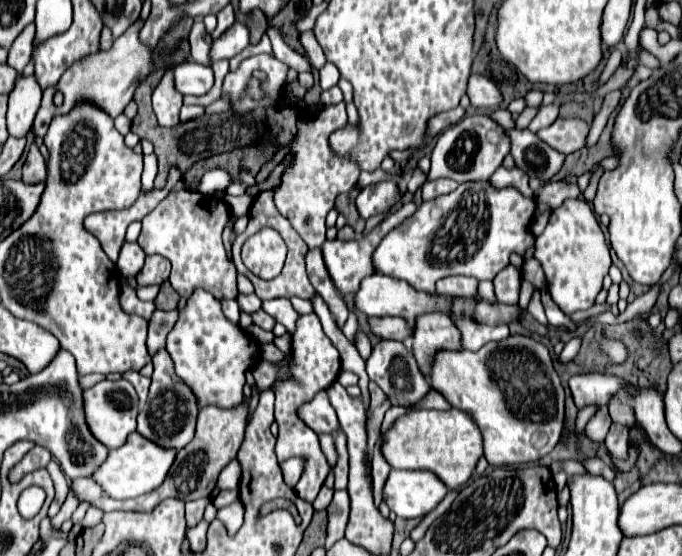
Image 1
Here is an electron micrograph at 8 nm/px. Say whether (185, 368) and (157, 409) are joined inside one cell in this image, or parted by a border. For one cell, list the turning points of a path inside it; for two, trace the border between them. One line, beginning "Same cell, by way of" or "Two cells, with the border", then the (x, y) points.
Two cells, with the border (166, 349), (170, 353), (170, 356), (174, 361), (174, 368), (176, 374), (194, 391), (194, 394), (198, 397), (199, 409)

